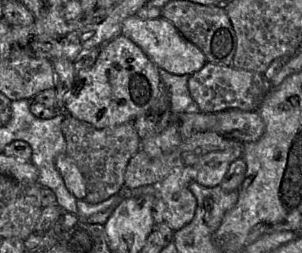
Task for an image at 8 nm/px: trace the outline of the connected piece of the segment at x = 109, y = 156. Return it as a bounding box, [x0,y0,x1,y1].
[61,115,142,203]

